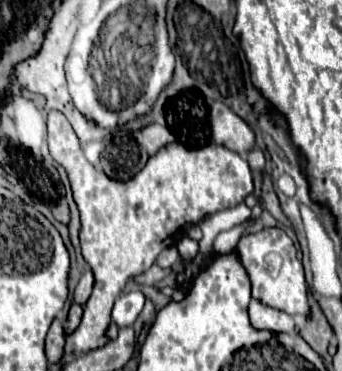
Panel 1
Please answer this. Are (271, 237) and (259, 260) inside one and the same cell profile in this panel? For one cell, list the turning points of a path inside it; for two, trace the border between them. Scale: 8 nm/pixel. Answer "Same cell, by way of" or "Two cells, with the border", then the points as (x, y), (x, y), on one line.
Same cell, by way of (263, 248)

